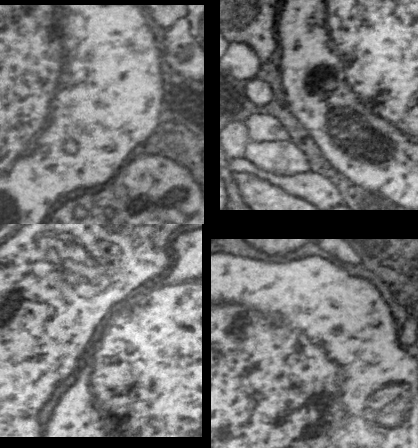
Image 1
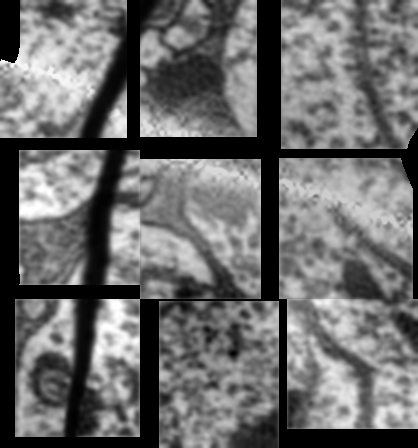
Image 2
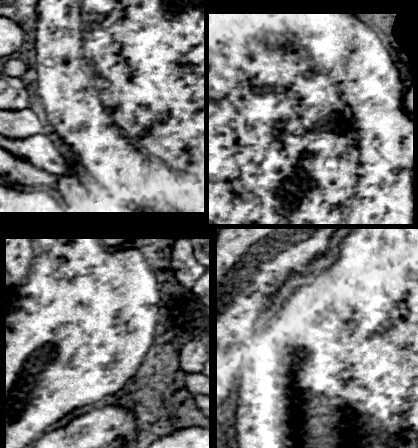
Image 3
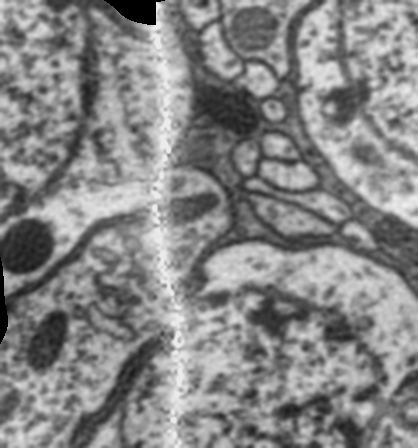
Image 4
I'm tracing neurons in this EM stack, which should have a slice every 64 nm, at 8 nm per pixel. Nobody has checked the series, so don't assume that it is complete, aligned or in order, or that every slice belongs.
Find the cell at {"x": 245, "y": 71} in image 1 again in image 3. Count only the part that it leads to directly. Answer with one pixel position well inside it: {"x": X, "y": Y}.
{"x": 0, "y": 36}

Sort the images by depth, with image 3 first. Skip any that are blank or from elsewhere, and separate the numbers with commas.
3, 2, 4, 1

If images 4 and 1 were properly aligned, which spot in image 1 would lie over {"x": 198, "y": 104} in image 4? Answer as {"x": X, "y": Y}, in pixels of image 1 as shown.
{"x": 165, "y": 100}

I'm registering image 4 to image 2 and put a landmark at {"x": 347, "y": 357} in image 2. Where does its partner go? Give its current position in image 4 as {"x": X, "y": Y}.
{"x": 85, "y": 414}

